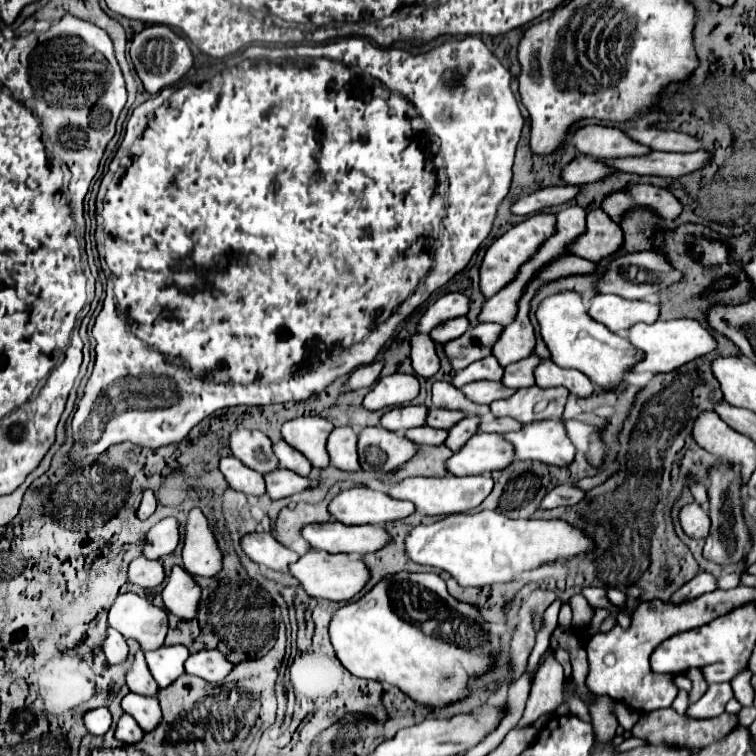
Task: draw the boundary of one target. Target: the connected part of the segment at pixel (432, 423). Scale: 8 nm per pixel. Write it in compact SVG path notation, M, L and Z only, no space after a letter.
M428 409L426 425L428 425L428 427L434 427L434 429L450 429L450 427L452 427L452 425L456 425L462 417L466 417L466 413L462 413L462 411Z

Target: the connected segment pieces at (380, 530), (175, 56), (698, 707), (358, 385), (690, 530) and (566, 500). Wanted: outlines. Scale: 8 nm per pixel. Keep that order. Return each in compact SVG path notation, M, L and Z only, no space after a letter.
M338 521L306 525L302 529L302 537L314 549L328 553L354 553L354 555L366 555L378 551L390 539L384 527L380 525L348 527Z
M150 25L150 27L142 29L132 41L130 57L134 61L134 69L140 77L140 81L144 83L144 89L152 95L156 95L158 91L162 91L164 87L172 85L172 83L176 83L192 67L192 53L190 53L186 39L176 35L166 25Z
M716 683L710 685L708 691L688 707L688 715L696 717L696 719L710 719L710 717L718 717L724 713L726 703L734 697L730 683Z
M374 361L374 363L368 363L368 365L362 365L358 367L356 371L350 373L348 381L344 383L344 389L348 391L354 391L354 389L362 389L362 387L370 387L378 375L382 371L382 363L380 361Z
M688 503L680 509L678 513L678 519L680 519L680 525L684 529L684 533L688 537L694 537L694 539L702 539L708 535L708 529L710 529L710 517L708 513L696 503Z
M558 485L554 487L548 497L544 497L540 501L540 509L554 509L554 507L562 507L562 505L574 505L584 497L584 491L572 487L572 485Z

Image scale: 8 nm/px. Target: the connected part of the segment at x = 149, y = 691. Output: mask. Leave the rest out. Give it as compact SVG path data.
M138 651L134 655L132 667L126 671L126 685L128 685L130 691L136 691L140 695L156 695L156 691L158 691L156 681L150 675L150 669L148 669L148 665L144 661L142 651Z

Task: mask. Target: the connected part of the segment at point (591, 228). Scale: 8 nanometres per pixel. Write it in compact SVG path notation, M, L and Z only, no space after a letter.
M598 207L588 211L586 231L584 235L580 235L580 239L574 239L568 245L568 253L596 263L602 257L612 255L620 245L622 245L622 229L608 217L608 213L604 213Z

